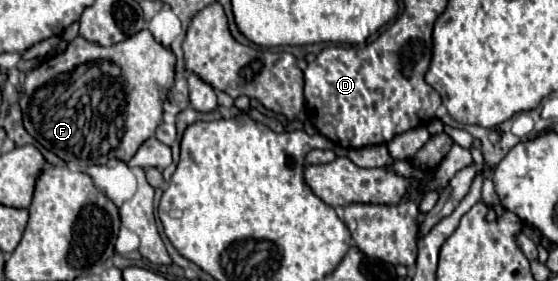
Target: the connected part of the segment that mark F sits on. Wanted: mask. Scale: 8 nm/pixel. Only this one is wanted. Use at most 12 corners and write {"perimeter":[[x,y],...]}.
{"perimeter":[[148,29],[26,73],[24,129],[82,169],[162,123],[176,57]]}

